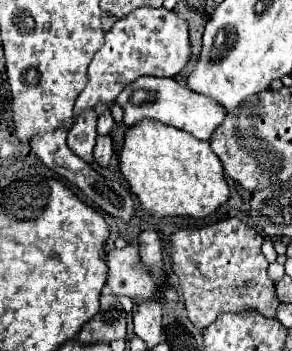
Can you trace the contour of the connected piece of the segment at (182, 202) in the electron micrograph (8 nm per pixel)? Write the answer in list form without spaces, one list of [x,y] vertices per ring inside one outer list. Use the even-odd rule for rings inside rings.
[[[141,121],[137,127],[129,129],[119,155],[119,167],[129,181],[131,193],[137,195],[141,209],[153,217],[195,217],[203,219],[217,211],[229,199],[229,185],[223,175],[223,165],[213,153],[209,141],[193,139],[189,133],[175,127],[163,125],[159,121]]]

